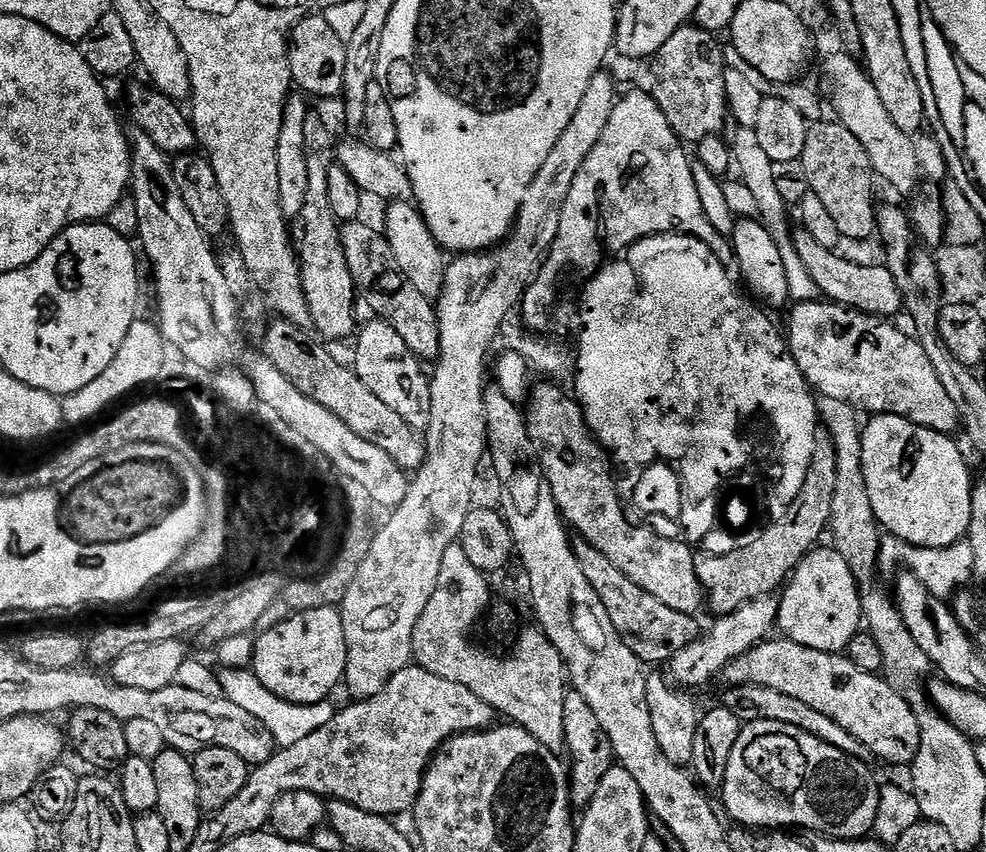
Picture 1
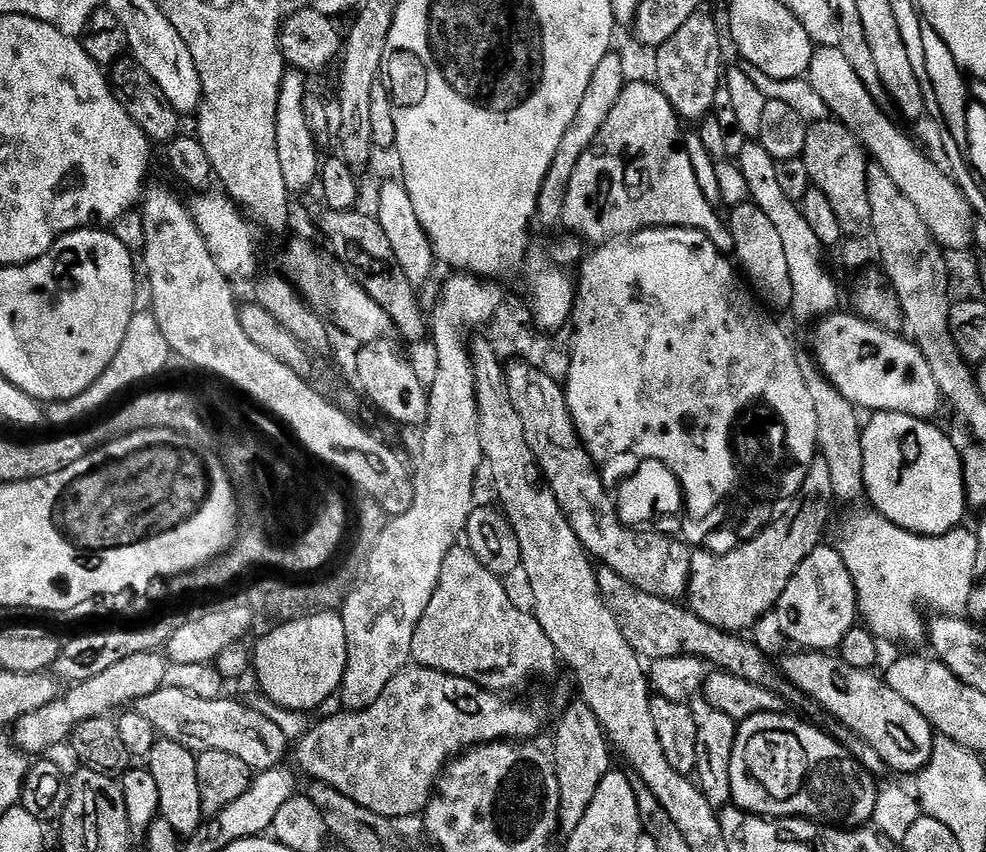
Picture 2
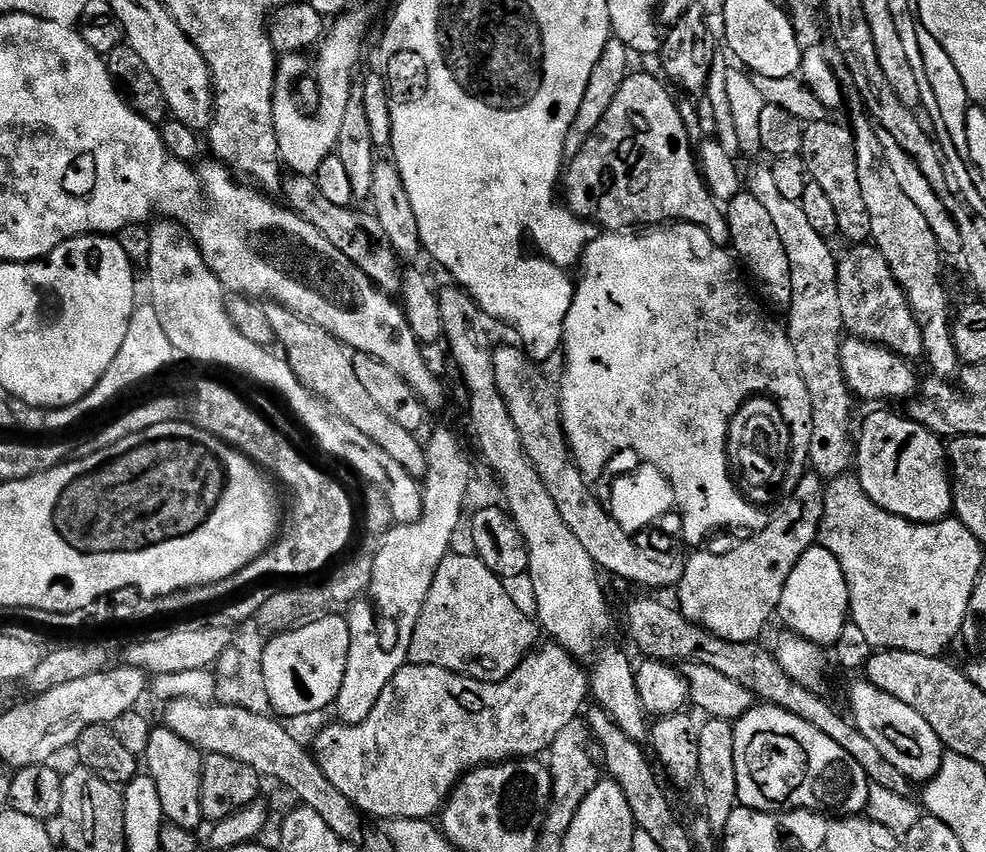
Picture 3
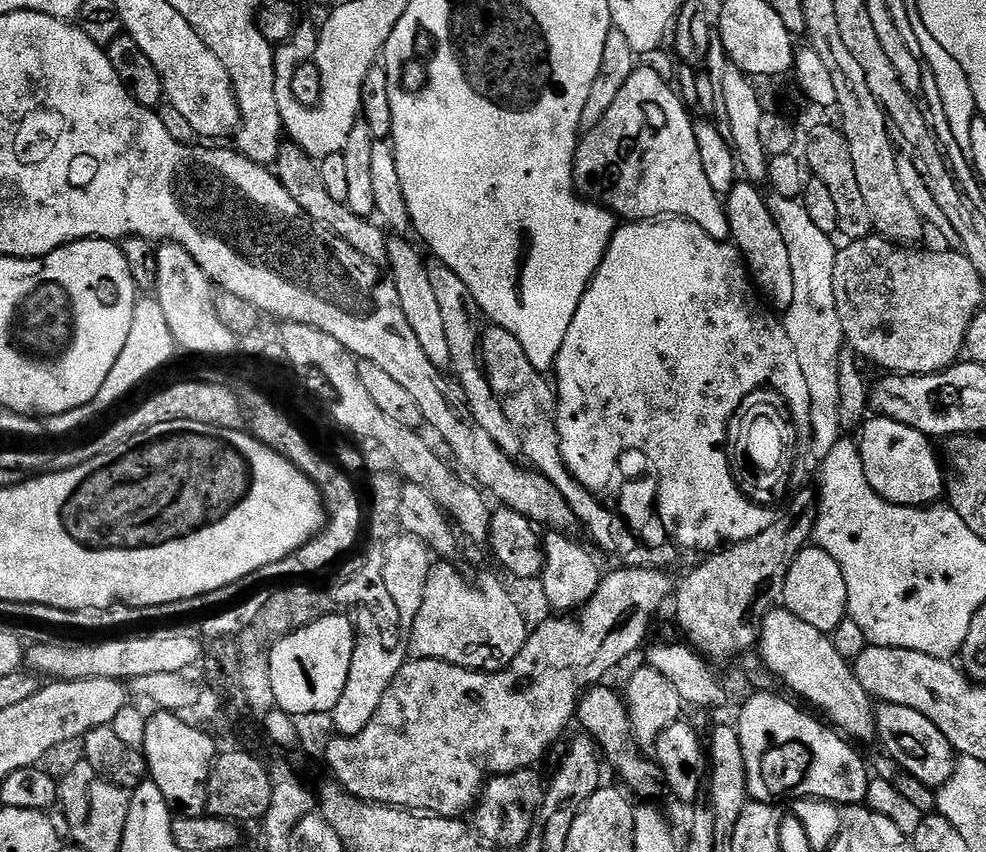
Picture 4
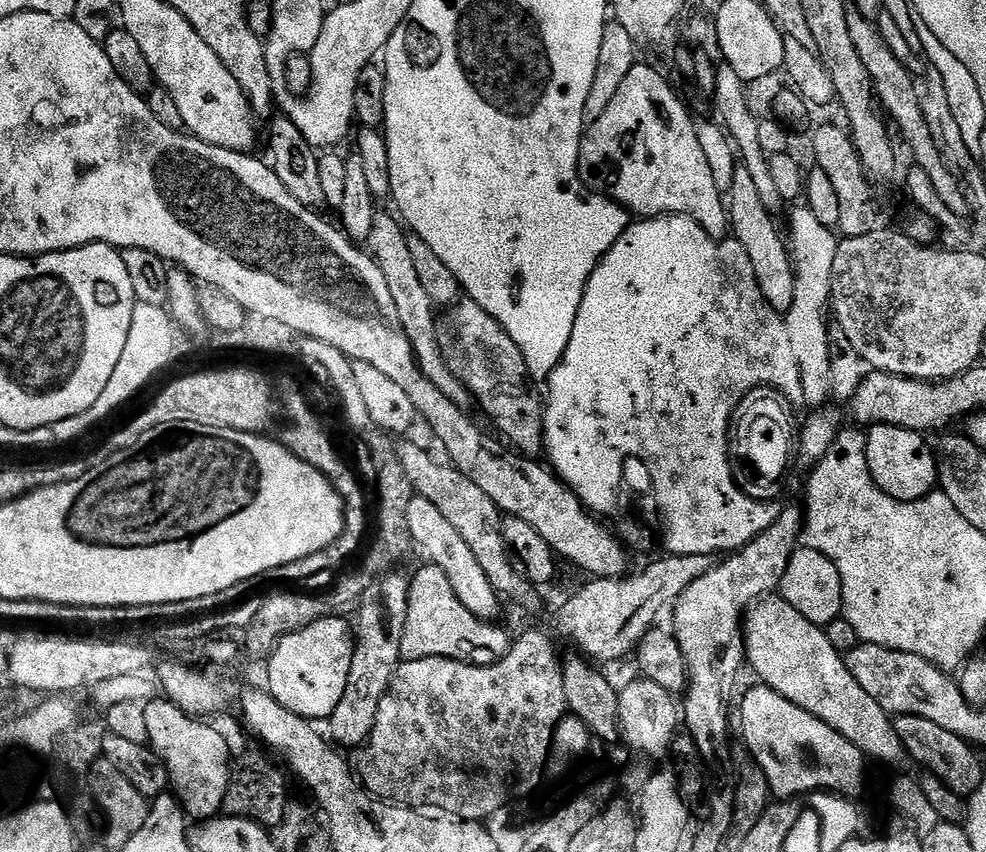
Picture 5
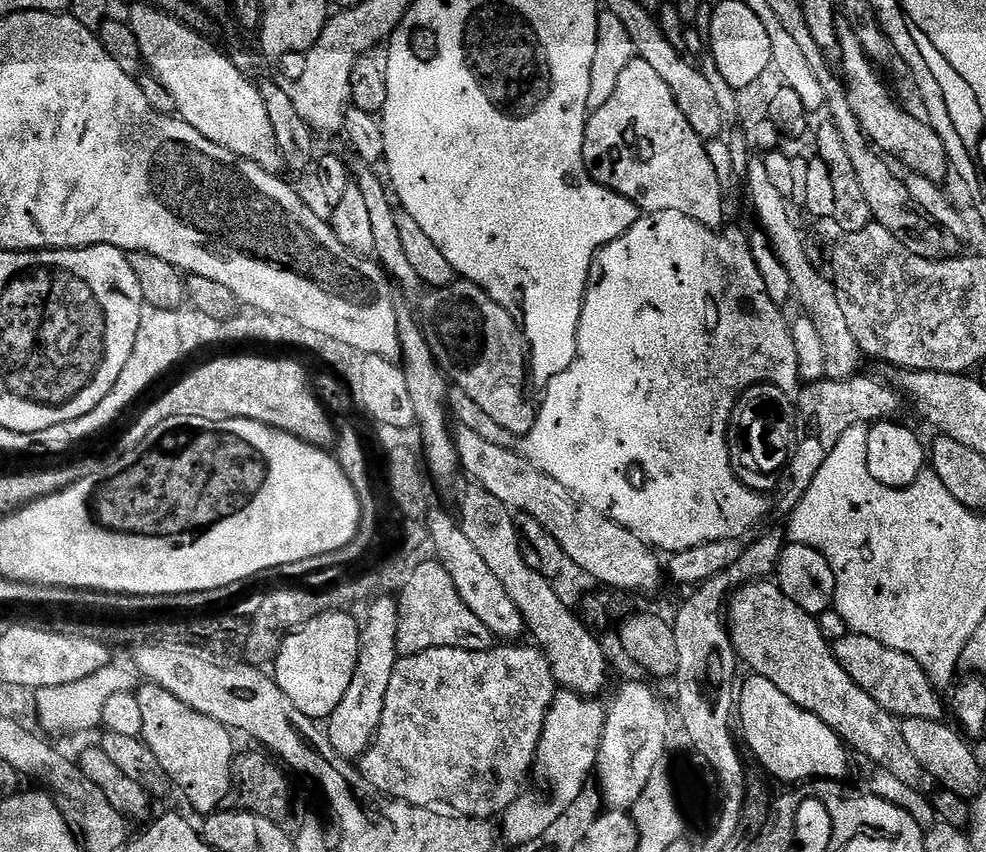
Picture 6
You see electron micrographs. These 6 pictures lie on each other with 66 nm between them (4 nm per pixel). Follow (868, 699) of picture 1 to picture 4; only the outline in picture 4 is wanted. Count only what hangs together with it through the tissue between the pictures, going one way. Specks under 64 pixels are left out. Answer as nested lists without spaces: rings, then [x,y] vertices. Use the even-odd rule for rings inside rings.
[[[881,703],[876,708],[876,730],[879,743],[884,743],[887,755],[897,761],[903,771],[906,771],[925,788],[938,790],[952,776],[956,769],[957,753],[953,751],[950,742],[938,730],[938,726],[908,706]]]

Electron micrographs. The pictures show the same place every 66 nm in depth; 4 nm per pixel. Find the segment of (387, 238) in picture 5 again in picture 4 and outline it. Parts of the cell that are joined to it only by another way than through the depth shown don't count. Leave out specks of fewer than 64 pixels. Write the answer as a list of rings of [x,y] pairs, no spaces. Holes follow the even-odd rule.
[[[396,234],[388,242],[387,271],[394,282],[394,290],[398,290],[398,302],[402,302],[402,314],[406,316],[406,322],[410,322],[410,330],[422,346],[422,351],[439,372],[447,373],[452,367],[452,355],[450,354],[450,341],[446,339],[446,330],[442,327],[442,313],[438,307],[438,301],[434,290],[430,286],[430,274],[425,257],[420,257],[420,252],[404,240],[403,235]]]

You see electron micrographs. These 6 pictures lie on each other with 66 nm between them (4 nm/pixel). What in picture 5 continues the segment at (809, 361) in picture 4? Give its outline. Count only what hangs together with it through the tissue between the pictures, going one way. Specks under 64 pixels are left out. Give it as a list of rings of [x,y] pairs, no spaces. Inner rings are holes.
[[[796,206],[792,213],[788,216],[788,232],[786,230],[786,243],[788,254],[791,256],[791,264],[795,275],[794,298],[793,305],[784,316],[784,325],[790,334],[790,347],[794,349],[794,362],[798,362],[798,374],[802,378],[802,390],[799,395],[809,405],[812,410],[819,410],[829,403],[831,386],[830,386],[830,356],[828,350],[830,324],[824,321],[825,310],[829,307],[829,296],[831,294],[831,270],[834,265],[834,256],[838,243],[838,236],[835,231],[826,226],[822,226],[822,222],[818,222],[818,218],[814,218],[814,214],[807,206]]]

